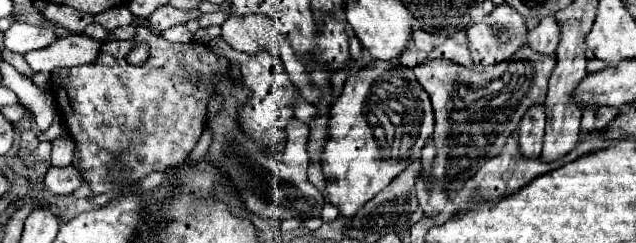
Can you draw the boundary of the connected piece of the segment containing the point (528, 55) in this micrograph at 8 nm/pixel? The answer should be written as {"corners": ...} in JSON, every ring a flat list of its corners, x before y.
{"corners":[[531,47,519,49,511,59,493,67,491,73,473,73,471,69,445,61,427,59,413,69,417,81,429,93,435,111,433,143,437,147,437,163,433,167,433,179,437,179,445,191,461,189,461,183,451,183,457,171,445,161,455,157,493,157,505,145,509,133,517,131,517,123,523,113,545,99,547,81,555,67,555,55,543,55]]}

